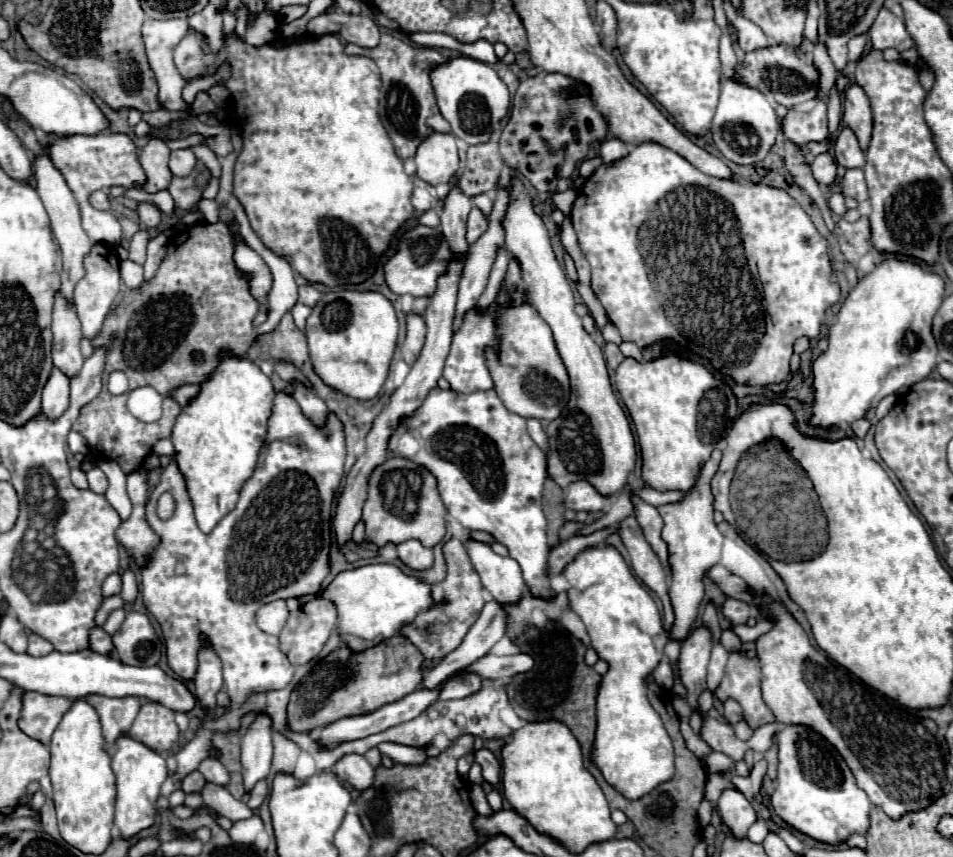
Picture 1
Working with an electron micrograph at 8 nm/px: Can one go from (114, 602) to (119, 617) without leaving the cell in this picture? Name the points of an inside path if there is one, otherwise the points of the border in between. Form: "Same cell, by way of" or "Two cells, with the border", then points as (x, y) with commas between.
Two cells, with the border (103, 626), (105, 624), (105, 621), (107, 620), (107, 617), (111, 614), (111, 611), (114, 611), (115, 609), (125, 608)

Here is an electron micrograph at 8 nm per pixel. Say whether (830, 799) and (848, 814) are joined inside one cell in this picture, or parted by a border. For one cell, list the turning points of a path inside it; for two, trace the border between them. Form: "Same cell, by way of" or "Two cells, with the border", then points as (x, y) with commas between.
Same cell, by way of (842, 807)

